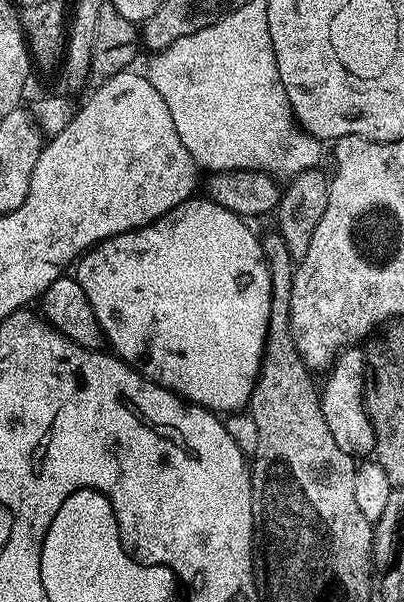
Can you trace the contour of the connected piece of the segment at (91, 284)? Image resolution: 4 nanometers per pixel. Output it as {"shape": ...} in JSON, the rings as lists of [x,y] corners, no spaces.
{"shape":[[[194,196],[147,226],[128,230],[113,238],[106,238],[104,242],[98,242],[96,246],[80,255],[75,263],[75,277],[83,288],[83,296],[87,296],[87,301],[91,304],[91,312],[105,336],[108,349],[128,366],[138,370],[143,377],[150,378],[155,384],[167,388],[185,401],[194,402],[197,406],[221,416],[241,412],[248,407],[249,397],[257,383],[257,374],[261,370],[261,357],[265,355],[265,337],[271,312],[271,282],[265,253],[261,248],[261,238],[253,235],[249,226],[252,225],[235,212],[220,207],[205,196]]]}

